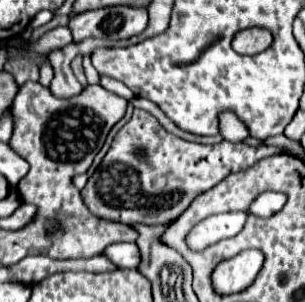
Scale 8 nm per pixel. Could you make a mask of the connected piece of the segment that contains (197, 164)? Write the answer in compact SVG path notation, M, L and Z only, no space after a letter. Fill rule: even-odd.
M134 110L130 122L126 122L118 134L112 140L110 150L106 152L106 156L102 158L100 166L96 168L96 172L88 178L88 184L82 190L82 200L88 206L88 210L92 214L96 214L98 218L104 220L112 220L112 222L122 222L126 226L134 226L134 224L146 224L146 226L160 226L166 222L176 220L190 204L192 200L206 192L208 188L216 186L220 180L224 180L228 174L232 172L242 172L250 166L254 166L258 160L266 158L266 156L274 156L280 154L282 148L276 146L246 146L246 144L232 144L228 140L222 140L218 144L196 144L196 142L186 142L170 132L166 132L160 122L146 110ZM136 148L146 150L144 158L136 158Z

